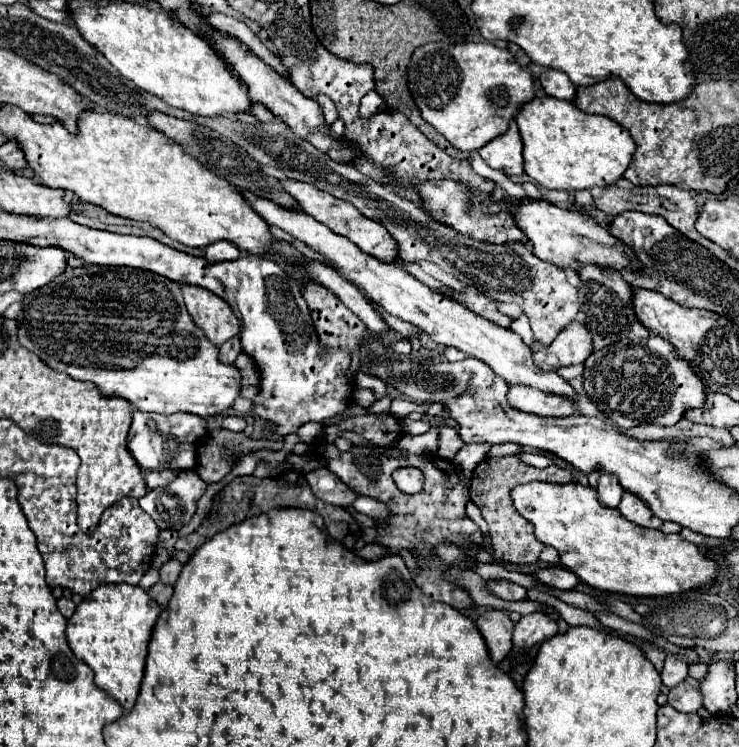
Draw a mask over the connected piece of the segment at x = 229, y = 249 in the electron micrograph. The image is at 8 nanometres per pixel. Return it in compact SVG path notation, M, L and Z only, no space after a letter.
M216 241L216 243L210 243L206 249L204 249L204 259L208 263L216 263L216 261L234 261L240 257L240 251L234 243L230 241Z

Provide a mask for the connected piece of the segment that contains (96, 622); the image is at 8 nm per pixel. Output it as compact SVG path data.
M108 583L84 597L74 615L68 619L66 637L70 649L94 671L94 683L118 701L124 713L130 713L136 703L140 681L144 677L150 633L160 611L158 603L150 599L144 589L124 583Z

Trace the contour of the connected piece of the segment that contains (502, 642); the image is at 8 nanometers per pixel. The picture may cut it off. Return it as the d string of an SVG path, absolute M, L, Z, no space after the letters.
M488 609L478 619L476 625L486 639L486 645L490 649L490 657L494 663L500 663L508 651L512 649L512 627L514 623L510 617L500 609Z

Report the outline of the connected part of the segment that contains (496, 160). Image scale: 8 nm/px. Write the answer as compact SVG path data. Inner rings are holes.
M514 121L506 135L492 139L478 153L492 169L502 171L506 177L522 177L524 175L522 139L520 139L520 133L518 133L518 127Z

